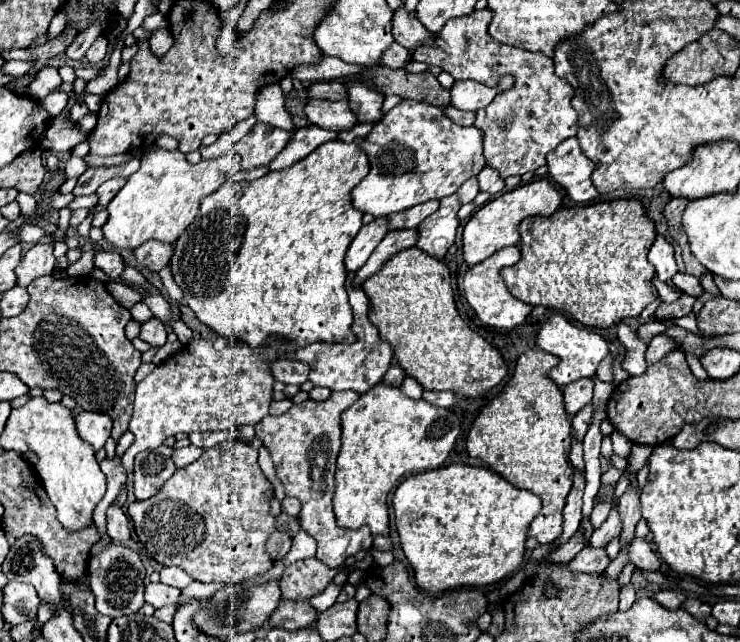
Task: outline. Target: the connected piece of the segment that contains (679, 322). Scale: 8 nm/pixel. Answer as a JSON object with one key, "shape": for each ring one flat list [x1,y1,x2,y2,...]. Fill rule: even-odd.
{"shape":[[690,313,682,318,675,319,673,321,673,325,682,327,692,333,699,334,699,336,707,336,707,334,703,334,703,332,700,330,698,332,696,315,694,313]]}

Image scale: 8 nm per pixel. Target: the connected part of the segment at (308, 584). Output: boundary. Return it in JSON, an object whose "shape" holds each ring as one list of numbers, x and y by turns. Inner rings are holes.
{"shape":[[315,558,293,562,285,568,281,576,281,592,285,600,309,600,315,594,321,594,327,584,333,580,337,570,329,570,315,562]]}

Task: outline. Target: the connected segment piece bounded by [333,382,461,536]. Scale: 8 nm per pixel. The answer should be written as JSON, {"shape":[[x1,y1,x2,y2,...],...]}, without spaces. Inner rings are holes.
{"shape":[[379,382,373,386,373,390,361,394,357,402,353,402,343,414,341,414,341,452,337,458,337,488,333,496,333,508,337,516,337,524,343,528,357,530,361,526,369,526,371,534,389,534,389,508,387,508,387,496,405,476,415,472,425,472,431,468,439,468,445,458,449,456,457,436,459,436,459,418,449,408,439,408,435,404,425,402,423,398,411,400,407,398,401,388,389,386]]}

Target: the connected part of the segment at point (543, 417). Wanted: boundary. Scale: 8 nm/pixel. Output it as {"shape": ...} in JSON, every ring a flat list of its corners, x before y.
{"shape":[[527,350,521,354,513,378,489,404,485,404,467,436,469,456,481,458,483,464,507,482,517,488,529,488,543,500,541,512,527,528,527,538,537,538,539,544,549,544,561,536,561,510,565,506,569,486,573,484,573,466,569,462,569,414,565,414,561,390,545,378,553,366,557,366,557,358,543,350]]}

